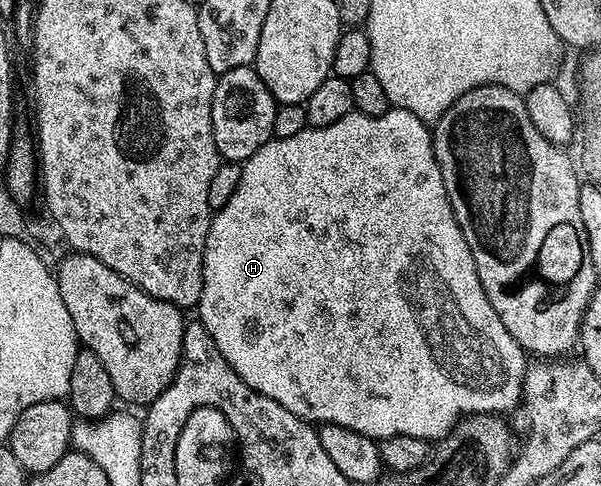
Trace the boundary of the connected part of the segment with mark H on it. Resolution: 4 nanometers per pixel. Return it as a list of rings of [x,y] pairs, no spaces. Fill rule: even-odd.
[[[389,107],[386,115],[366,115],[355,111],[347,113],[338,123],[330,123],[326,127],[311,127],[298,131],[298,135],[289,137],[273,137],[271,141],[258,147],[250,159],[246,159],[240,165],[240,178],[238,187],[234,187],[234,195],[226,203],[226,207],[215,210],[212,214],[210,231],[206,235],[206,247],[202,255],[202,295],[198,306],[198,319],[210,331],[210,339],[214,339],[216,349],[234,367],[234,371],[246,383],[246,387],[254,387],[262,395],[274,399],[274,403],[282,403],[286,411],[298,415],[302,420],[320,425],[337,425],[338,427],[350,427],[350,431],[358,431],[362,435],[373,439],[397,437],[398,435],[410,435],[414,439],[422,439],[429,443],[439,442],[452,432],[452,428],[464,418],[473,413],[491,413],[504,415],[516,409],[521,403],[523,391],[524,373],[526,368],[526,354],[516,340],[506,331],[502,319],[498,319],[494,307],[490,307],[490,299],[486,299],[486,291],[482,291],[482,279],[478,279],[478,267],[474,267],[474,255],[470,255],[470,243],[466,243],[466,235],[462,235],[462,227],[454,219],[454,211],[450,207],[450,199],[446,195],[446,183],[442,179],[442,171],[436,162],[436,156],[432,150],[432,129],[418,115],[414,115],[405,109]]]

